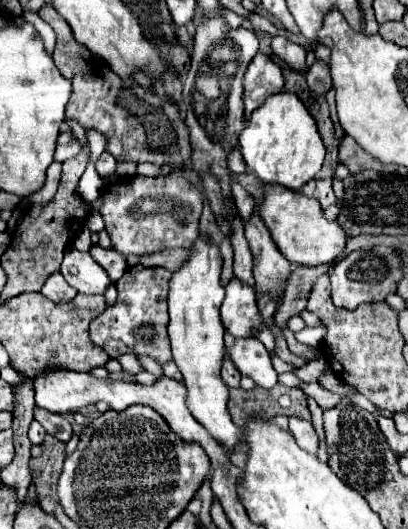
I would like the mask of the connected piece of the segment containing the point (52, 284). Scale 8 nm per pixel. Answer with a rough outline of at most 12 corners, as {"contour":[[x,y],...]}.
{"contour":[[60,272],[42,290],[52,302],[70,302],[78,292]]}

